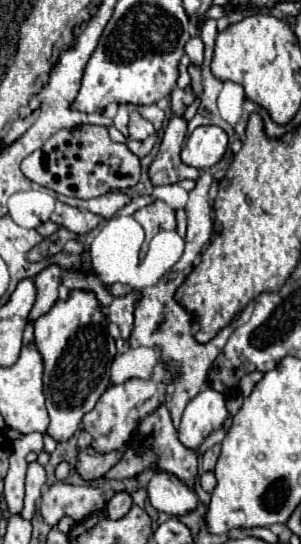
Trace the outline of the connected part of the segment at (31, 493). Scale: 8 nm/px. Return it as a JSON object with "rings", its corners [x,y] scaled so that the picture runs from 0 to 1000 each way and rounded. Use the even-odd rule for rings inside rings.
{"rings":[[[126,847],[100,851],[93,855],[93,869],[86,869],[86,910],[80,910],[80,932],[66,939],[66,950],[80,950],[80,954],[106,954],[113,950],[120,921],[133,917],[146,888],[153,888],[146,858]]]}

